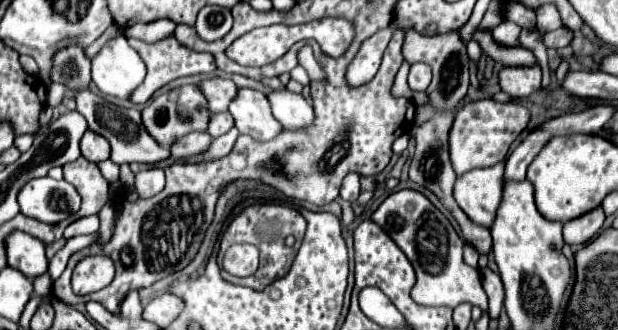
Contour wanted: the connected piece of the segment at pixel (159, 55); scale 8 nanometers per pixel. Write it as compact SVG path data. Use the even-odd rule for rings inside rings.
M171 36L171 38L165 38L165 40L157 42L157 44L145 44L145 42L141 42L141 40L129 38L129 44L139 52L141 60L143 60L145 66L147 66L147 76L145 76L145 80L141 82L141 86L139 86L139 88L131 94L131 98L129 98L133 104L145 104L161 86L169 84L169 82L175 80L175 78L191 76L191 74L207 74L207 72L217 70L215 60L213 60L211 54L197 54L197 52L193 52L193 50L187 50L187 48L183 48L173 36Z

